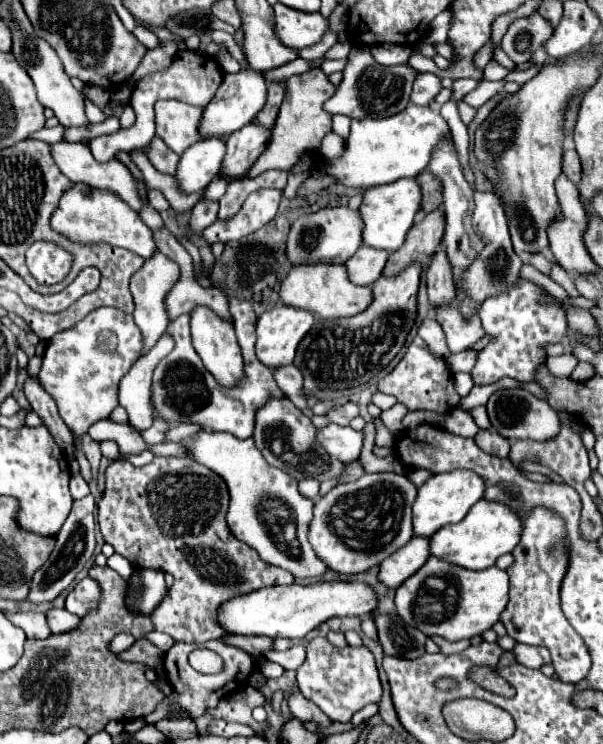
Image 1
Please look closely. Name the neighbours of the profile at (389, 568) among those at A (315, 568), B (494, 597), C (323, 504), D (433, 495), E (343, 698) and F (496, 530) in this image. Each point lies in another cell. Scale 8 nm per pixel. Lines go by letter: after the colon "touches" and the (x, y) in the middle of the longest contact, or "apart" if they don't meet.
A: apart
B: touches (414, 573)
C: touches (396, 549)
D: touches (422, 535)
E: apart
F: touches (429, 546)

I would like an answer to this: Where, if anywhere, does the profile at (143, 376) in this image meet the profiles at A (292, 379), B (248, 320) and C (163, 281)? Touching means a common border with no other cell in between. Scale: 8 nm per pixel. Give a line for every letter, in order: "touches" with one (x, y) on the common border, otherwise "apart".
A: apart
B: touches (158, 363)
C: touches (155, 344)

